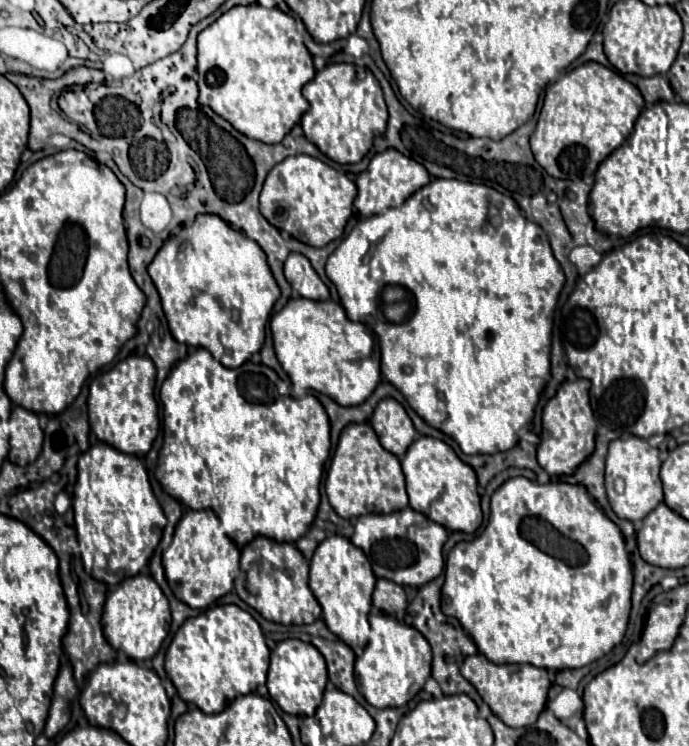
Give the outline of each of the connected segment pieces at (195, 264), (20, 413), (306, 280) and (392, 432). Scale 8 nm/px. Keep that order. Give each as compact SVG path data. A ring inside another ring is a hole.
M199 214L189 228L183 228L177 236L169 238L149 264L149 276L159 290L169 330L177 342L209 350L227 368L239 368L261 350L265 342L265 326L281 290L273 280L261 246L245 234L233 230L225 224L225 220L221 220L221 216ZM199 302L207 302L207 308L201 308Z
M13 406L9 418L9 430L11 430L9 460L17 466L27 466L33 460L37 460L43 444L43 430L39 426L37 414L29 412L27 408Z
M291 252L285 260L285 278L297 290L303 298L311 300L327 300L329 288L323 284L323 280L317 276L313 266L309 264L307 256Z
M383 398L377 404L371 416L371 426L375 428L383 448L399 458L415 438L415 426L405 408L395 398Z

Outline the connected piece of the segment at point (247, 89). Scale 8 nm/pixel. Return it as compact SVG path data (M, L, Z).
M257 2L247 6L233 6L213 24L209 24L197 38L197 74L199 74L199 102L209 106L215 114L225 118L235 130L247 138L277 144L283 136L301 120L303 112L309 108L301 94L301 88L315 76L315 66L303 38L297 30L293 16L275 8L263 8Z

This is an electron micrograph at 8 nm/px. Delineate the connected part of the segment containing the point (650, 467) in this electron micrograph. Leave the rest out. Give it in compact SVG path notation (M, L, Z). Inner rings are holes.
M627 436L627 438L617 438L617 440L609 442L605 486L607 486L609 504L619 518L639 522L659 502L663 502L663 486L661 486L661 478L659 478L659 468L661 468L659 450L649 446L649 442L645 438Z

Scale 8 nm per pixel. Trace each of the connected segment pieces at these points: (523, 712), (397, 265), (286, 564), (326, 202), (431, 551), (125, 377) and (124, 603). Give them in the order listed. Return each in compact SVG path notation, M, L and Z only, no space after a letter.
M481 652L475 656L467 656L461 674L477 688L479 696L489 704L489 708L511 728L529 726L537 720L547 702L549 692L549 676L545 668L537 668L531 664L493 664Z
M433 178L427 186L417 190L411 198L405 200L401 208L389 208L385 214L369 216L355 224L349 236L337 246L337 250L329 256L325 272L329 280L337 286L341 306L345 308L349 320L365 324L379 338L381 348L381 372L385 378L407 398L411 408L431 426L439 428L447 436L451 436L465 454L489 454L503 452L517 444L517 430L529 428L533 410L539 400L539 392L549 380L549 350L551 350L551 328L553 328L553 310L557 304L557 296L563 288L565 276L555 260L547 236L539 236L541 228L529 222L517 202L511 196L505 196L489 186L463 182L463 180L443 180Z
M257 536L241 548L241 570L245 584L239 584L237 594L265 620L279 624L311 624L321 616L321 604L307 584L309 560L295 544Z
M297 154L285 158L267 174L261 190L261 214L269 224L279 230L287 230L299 242L321 248L343 234L353 212L355 196L357 186L347 178L347 174L313 156Z
M413 508L391 514L363 514L357 518L355 534L351 536L351 542L369 558L377 578L387 578L403 586L421 586L441 574L445 540L447 530L425 514L413 512Z
M131 354L111 372L97 376L89 390L89 422L97 438L125 454L147 454L159 432L159 406L153 390L155 364L149 360L149 356Z
M129 576L109 594L103 610L103 634L115 650L123 650L131 660L153 658L165 640L171 624L169 602L151 576Z

